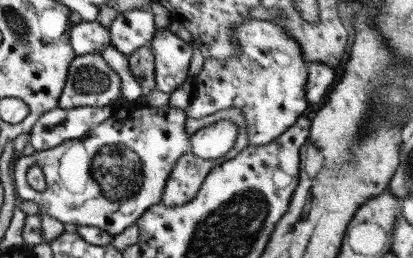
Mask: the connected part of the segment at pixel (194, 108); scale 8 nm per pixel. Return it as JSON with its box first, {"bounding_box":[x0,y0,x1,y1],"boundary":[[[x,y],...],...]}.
{"bounding_box":[184,19,309,145],"boundary":[[[251,19],[242,22],[234,28],[232,38],[240,49],[238,54],[227,57],[225,61],[217,62],[217,59],[213,58],[203,61],[203,68],[194,78],[194,93],[189,106],[184,108],[185,114],[187,117],[199,118],[221,109],[237,107],[241,111],[241,116],[245,117],[245,134],[249,145],[265,145],[289,128],[297,117],[308,109],[309,104],[303,96],[308,66],[301,58],[298,50],[300,47],[270,21]]]}

